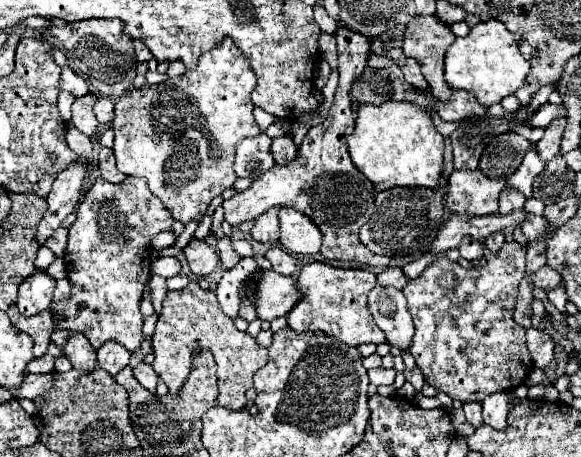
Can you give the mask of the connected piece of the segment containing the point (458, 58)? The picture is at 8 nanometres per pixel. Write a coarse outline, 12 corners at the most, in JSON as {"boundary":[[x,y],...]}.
{"boundary":[[500,20],[446,50],[450,88],[482,106],[514,94],[530,72]]}

